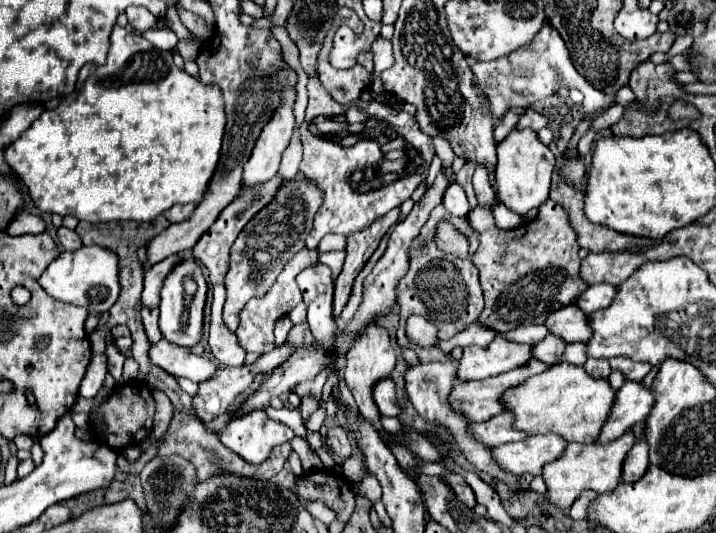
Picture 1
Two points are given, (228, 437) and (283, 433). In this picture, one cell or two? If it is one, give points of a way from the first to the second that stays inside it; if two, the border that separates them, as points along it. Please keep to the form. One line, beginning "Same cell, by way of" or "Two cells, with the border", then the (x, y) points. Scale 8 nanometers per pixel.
Same cell, by way of (253, 429), (269, 438)

